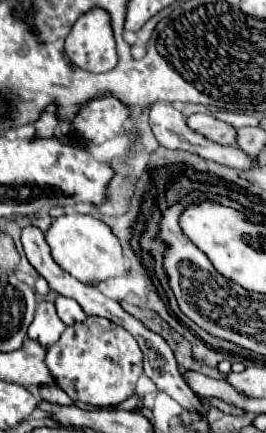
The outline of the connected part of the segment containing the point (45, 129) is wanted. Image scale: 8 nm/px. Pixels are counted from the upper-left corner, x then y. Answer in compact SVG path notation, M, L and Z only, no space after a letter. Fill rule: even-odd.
M50 105L50 107L46 107L46 111L42 113L42 117L36 121L36 131L34 131L34 139L48 139L50 135L54 135L54 127L56 127L56 115L54 115L54 111L56 111L56 107L54 105Z

